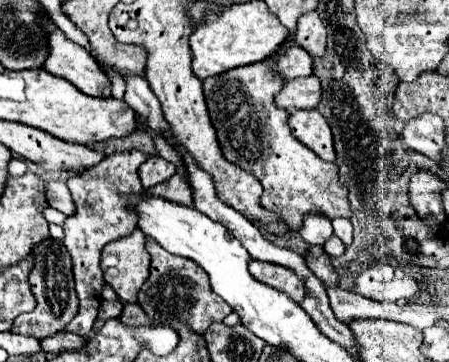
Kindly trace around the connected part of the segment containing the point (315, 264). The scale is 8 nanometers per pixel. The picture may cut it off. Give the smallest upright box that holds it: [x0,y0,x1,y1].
[305,245,339,287]

